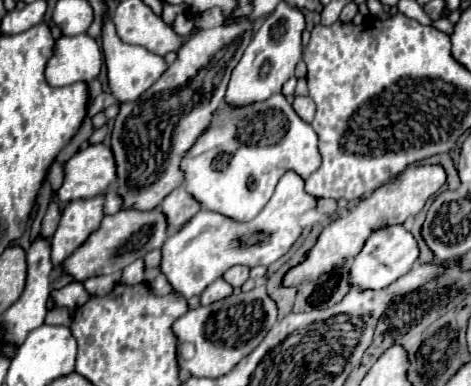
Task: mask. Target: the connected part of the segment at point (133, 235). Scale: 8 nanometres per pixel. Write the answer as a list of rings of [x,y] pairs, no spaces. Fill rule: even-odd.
[[[127,208],[121,210],[113,216],[105,216],[99,232],[67,260],[67,274],[73,276],[75,280],[85,280],[91,276],[101,276],[101,274],[111,274],[115,270],[123,270],[127,264],[135,262],[137,258],[143,258],[149,250],[161,248],[163,242],[169,238],[169,224],[165,214],[159,208],[153,210],[135,210]]]

